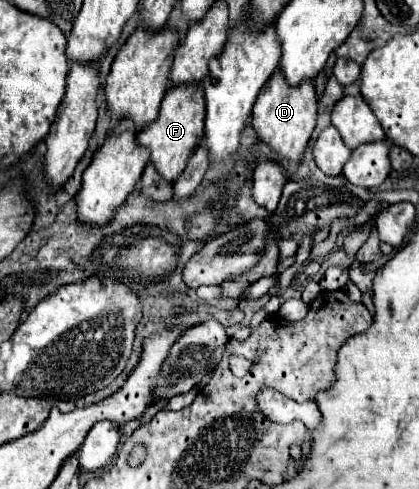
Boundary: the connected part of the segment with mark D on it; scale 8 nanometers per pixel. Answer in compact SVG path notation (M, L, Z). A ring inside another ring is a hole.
M278 68L270 76L266 88L262 88L262 92L254 102L252 124L254 124L256 136L260 140L266 140L276 154L280 154L282 158L300 162L306 150L306 144L310 140L310 134L316 126L316 114L318 114L318 96L312 80L306 80L304 84L298 84L298 86L290 86L282 70Z

